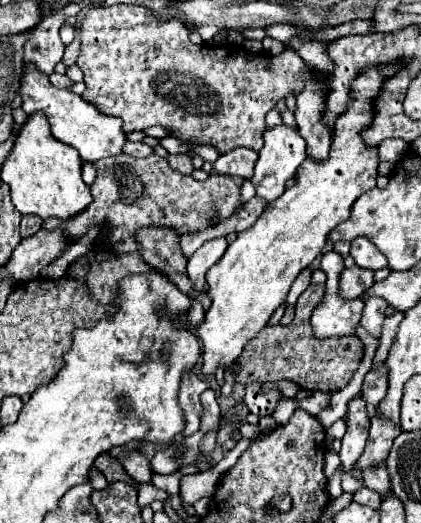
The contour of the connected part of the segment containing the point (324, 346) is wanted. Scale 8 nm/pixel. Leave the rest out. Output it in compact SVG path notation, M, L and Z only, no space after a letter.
M323 284L321 286L309 286L295 306L295 318L289 326L265 326L243 350L241 358L237 360L239 372L237 382L249 384L249 382L279 382L279 380L291 380L299 384L305 390L321 390L321 392L335 392L343 388L355 370L359 368L364 354L364 346L355 335L341 336L341 338L325 338L319 340L313 336L309 326L309 316L313 308L323 298Z

